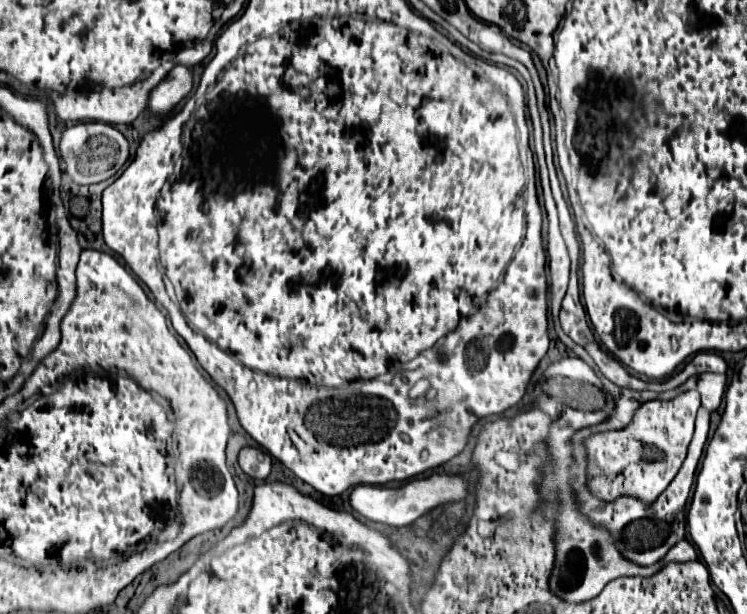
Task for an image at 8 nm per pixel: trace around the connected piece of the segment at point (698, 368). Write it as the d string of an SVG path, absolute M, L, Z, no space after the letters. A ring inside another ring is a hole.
M711 351L697 353L697 355L693 357L691 365L695 367L695 373L705 373L705 371L725 373L725 371L727 371L727 363L723 361L723 357L717 355L717 353L711 353Z

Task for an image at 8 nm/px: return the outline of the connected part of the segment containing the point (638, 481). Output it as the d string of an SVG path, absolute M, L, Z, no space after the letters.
M685 391L671 401L647 401L637 407L631 423L625 429L589 435L583 441L587 451L587 473L593 473L593 477L589 477L589 491L603 503L611 503L625 495L641 499L645 505L655 503L687 457L699 405L701 401L697 391Z

